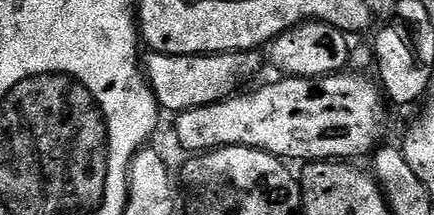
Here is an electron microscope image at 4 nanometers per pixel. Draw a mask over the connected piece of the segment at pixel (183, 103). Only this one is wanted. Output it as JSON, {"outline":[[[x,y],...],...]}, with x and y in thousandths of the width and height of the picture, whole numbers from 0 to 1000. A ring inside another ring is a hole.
{"outline":[[[541,237],[532,251],[362,251],[341,247],[329,307],[369,498],[385,526],[415,530],[429,512],[482,493],[535,451],[551,391],[583,358],[611,270],[599,237]]]}

